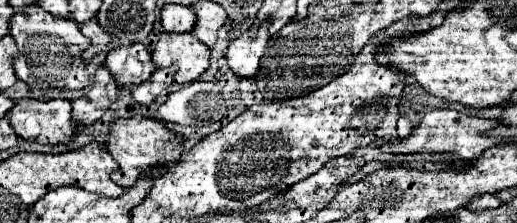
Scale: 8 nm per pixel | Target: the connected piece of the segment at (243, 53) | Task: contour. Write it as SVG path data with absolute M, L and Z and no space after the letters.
M264 19L256 27L248 29L236 41L228 45L228 67L240 77L252 77L258 71L260 57L268 43L268 25L270 19Z

